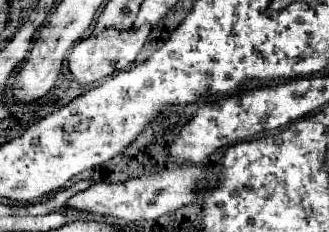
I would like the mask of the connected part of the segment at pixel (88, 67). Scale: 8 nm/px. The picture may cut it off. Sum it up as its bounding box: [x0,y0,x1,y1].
[67,25,151,85]

